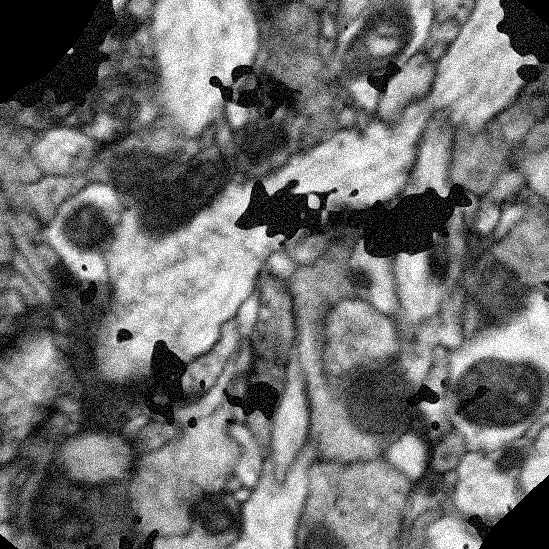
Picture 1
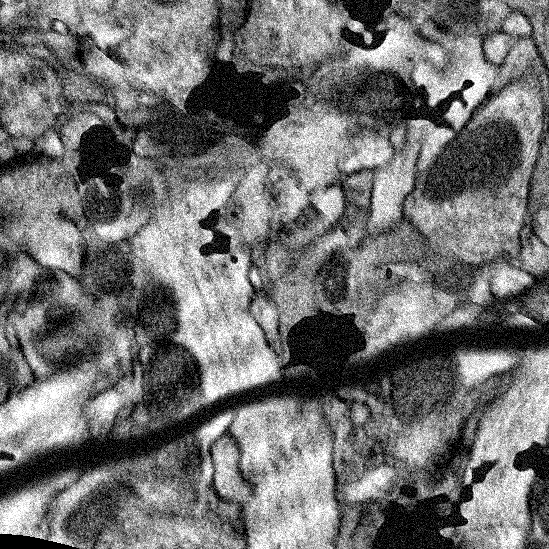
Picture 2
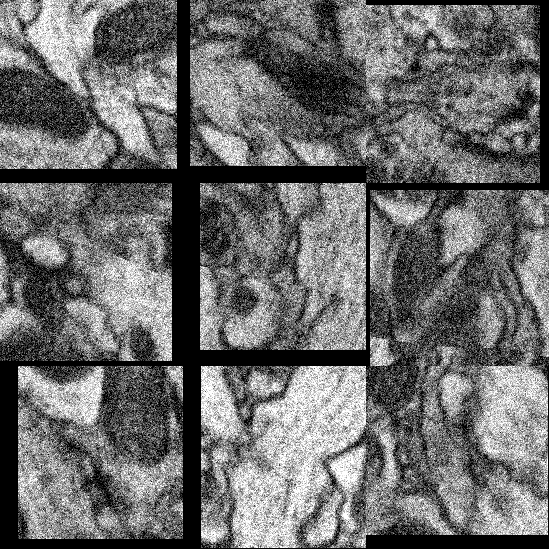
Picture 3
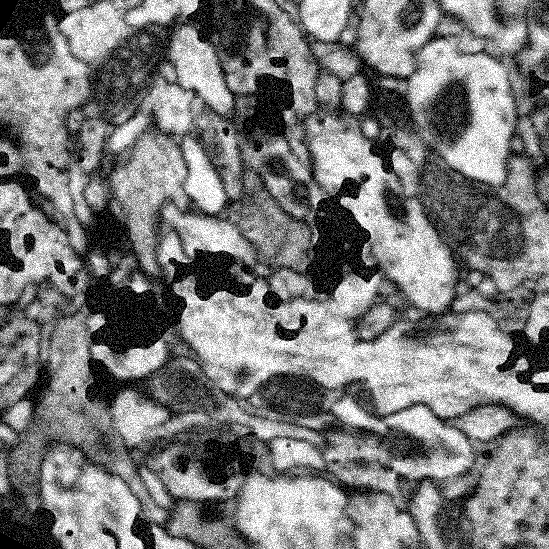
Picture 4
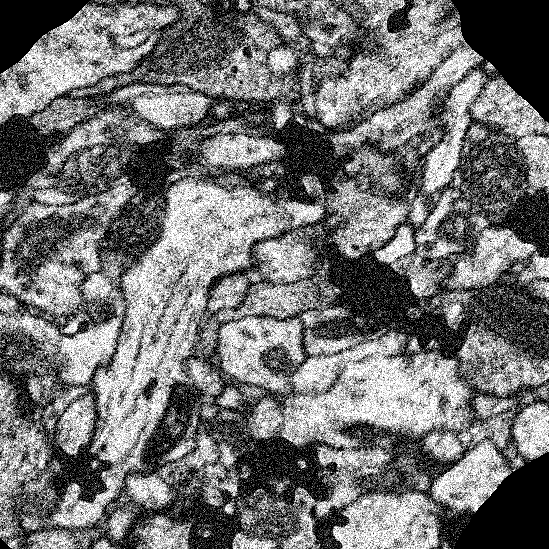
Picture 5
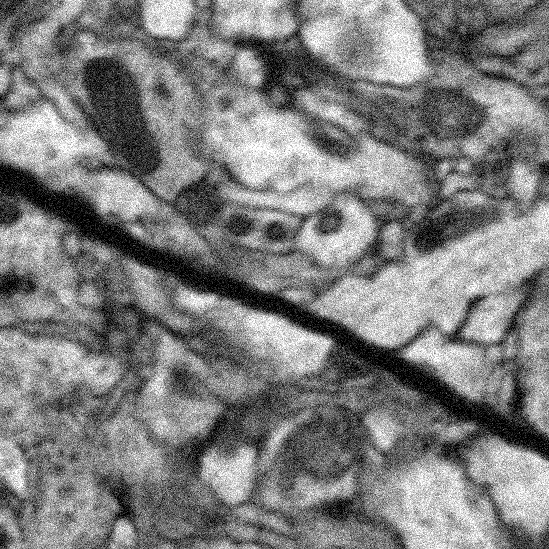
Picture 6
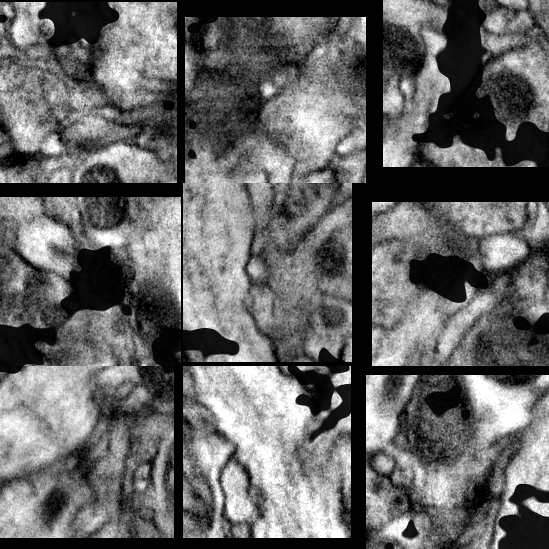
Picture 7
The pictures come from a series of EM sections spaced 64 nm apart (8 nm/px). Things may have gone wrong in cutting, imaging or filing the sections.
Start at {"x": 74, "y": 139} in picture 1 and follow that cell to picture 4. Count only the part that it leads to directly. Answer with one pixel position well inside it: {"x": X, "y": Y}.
{"x": 136, "y": 414}

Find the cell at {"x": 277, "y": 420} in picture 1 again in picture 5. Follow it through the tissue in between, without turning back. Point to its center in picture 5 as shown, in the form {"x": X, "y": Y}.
{"x": 498, "y": 248}

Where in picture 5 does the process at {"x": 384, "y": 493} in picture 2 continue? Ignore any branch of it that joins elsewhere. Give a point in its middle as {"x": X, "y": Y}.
{"x": 152, "y": 493}

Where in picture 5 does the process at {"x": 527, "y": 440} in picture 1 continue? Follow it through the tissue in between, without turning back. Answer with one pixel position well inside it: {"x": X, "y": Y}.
{"x": 481, "y": 484}

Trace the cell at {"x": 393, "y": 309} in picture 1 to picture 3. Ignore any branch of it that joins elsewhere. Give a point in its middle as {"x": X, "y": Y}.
{"x": 252, "y": 318}

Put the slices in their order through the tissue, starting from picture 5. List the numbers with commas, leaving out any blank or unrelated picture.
5, 6, 4, 3, 2, 7, 1

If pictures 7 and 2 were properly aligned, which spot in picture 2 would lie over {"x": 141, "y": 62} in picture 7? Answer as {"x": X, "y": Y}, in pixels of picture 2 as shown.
{"x": 163, "y": 80}

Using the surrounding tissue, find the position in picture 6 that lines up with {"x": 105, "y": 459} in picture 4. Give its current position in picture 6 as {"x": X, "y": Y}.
{"x": 224, "y": 534}

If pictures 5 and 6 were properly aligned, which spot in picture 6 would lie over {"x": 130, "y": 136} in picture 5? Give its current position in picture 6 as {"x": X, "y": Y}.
{"x": 282, "y": 459}

